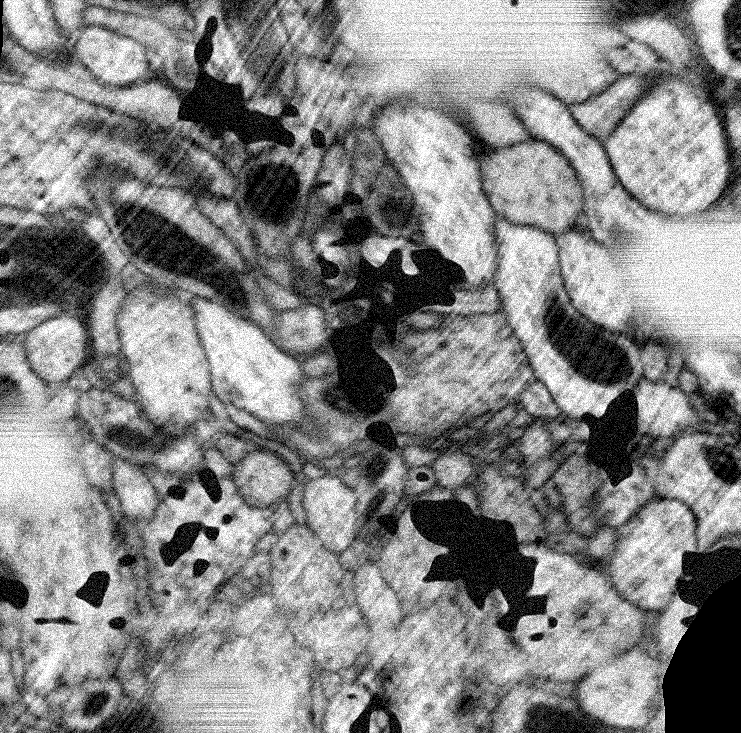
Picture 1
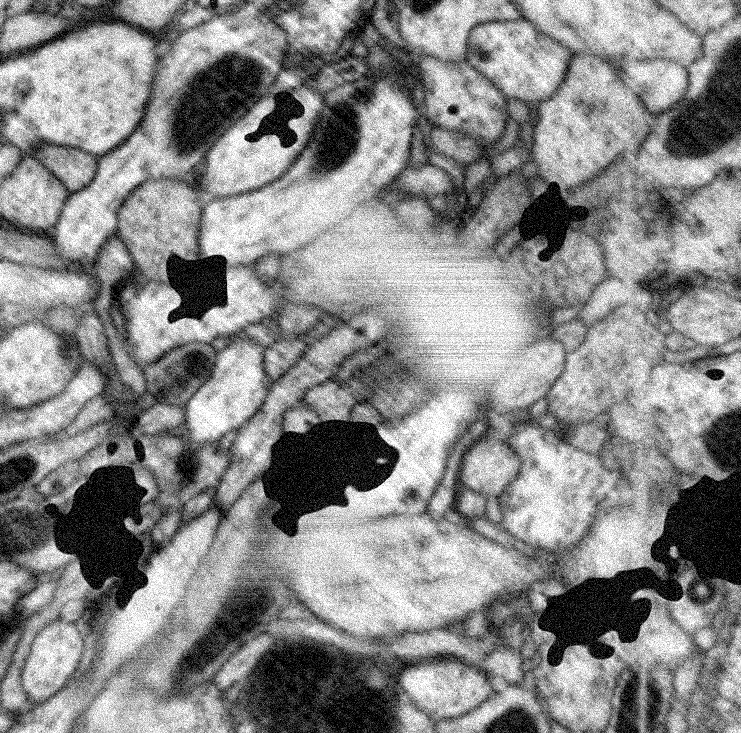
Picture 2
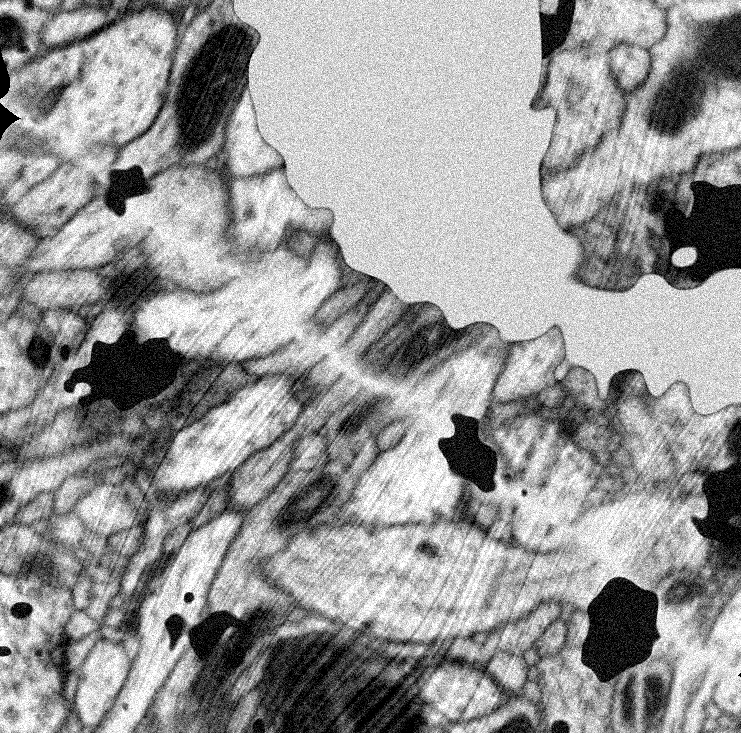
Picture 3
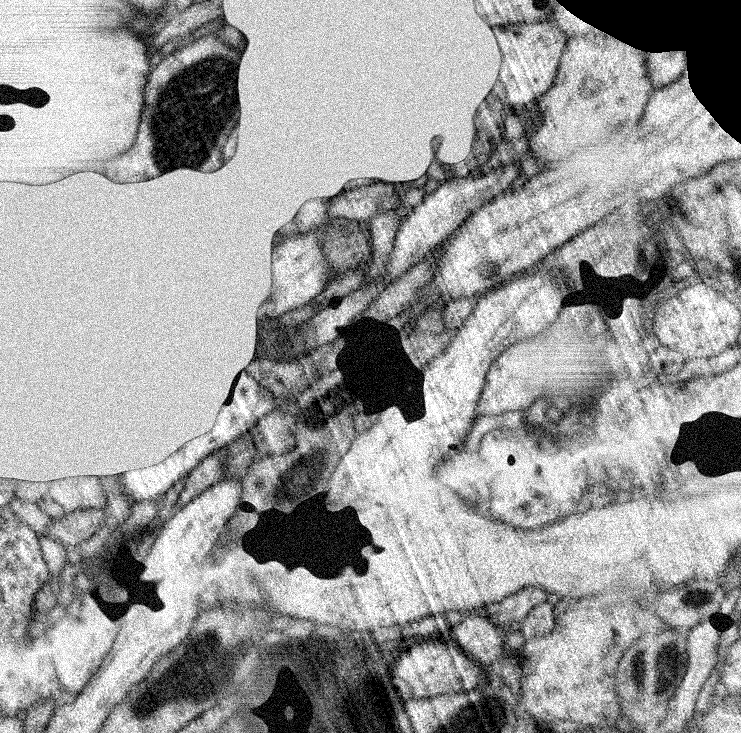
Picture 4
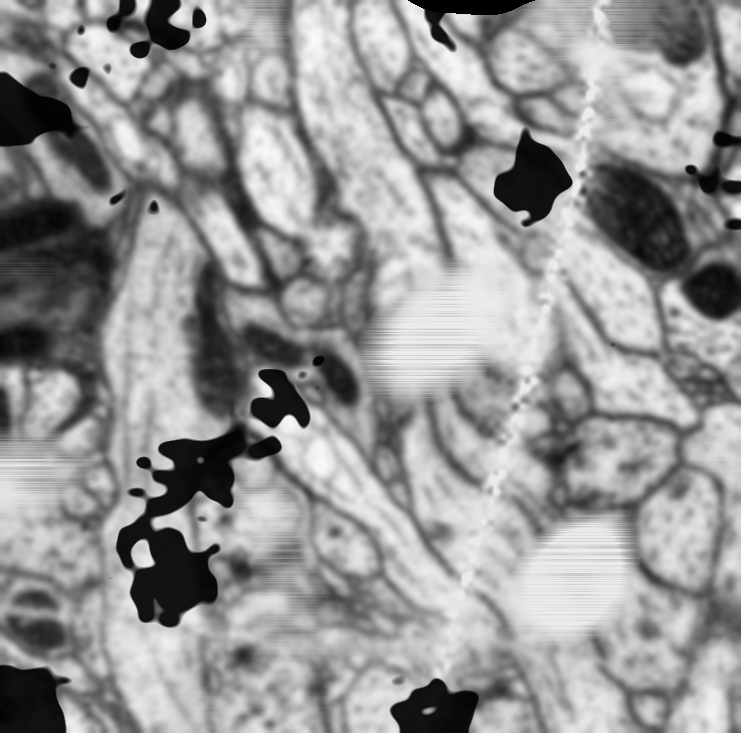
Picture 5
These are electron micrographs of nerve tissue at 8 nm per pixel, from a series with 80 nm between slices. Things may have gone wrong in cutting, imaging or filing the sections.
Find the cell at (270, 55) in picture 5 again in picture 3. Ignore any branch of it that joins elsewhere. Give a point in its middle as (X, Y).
(105, 511)

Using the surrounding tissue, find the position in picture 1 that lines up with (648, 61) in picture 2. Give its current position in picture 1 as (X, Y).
(651, 686)

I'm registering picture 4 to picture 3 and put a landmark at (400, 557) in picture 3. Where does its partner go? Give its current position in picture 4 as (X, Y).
(390, 538)

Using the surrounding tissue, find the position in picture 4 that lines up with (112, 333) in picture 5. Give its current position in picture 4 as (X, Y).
(348, 624)

